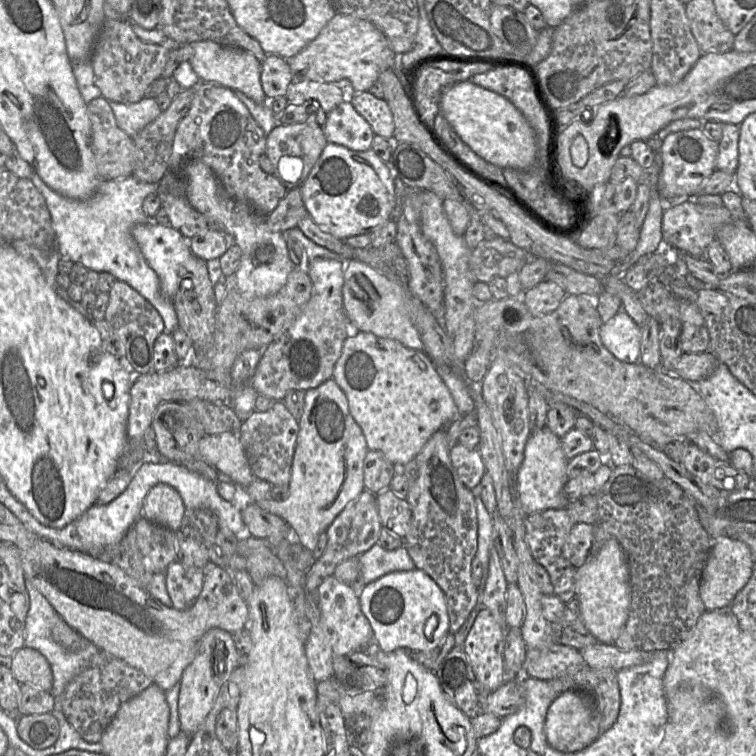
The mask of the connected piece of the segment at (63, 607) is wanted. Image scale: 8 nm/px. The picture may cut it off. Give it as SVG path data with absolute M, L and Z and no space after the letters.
M47 539L39 540L32 548L20 551L25 580L31 582L70 627L100 651L141 671L165 692L180 681L184 669L196 656L201 637L207 631L220 628L234 635L244 629L249 620L247 604L240 596L232 574L212 563L204 568L203 589L195 604L190 609L179 611L168 608L153 598L147 590L110 561L58 546Z

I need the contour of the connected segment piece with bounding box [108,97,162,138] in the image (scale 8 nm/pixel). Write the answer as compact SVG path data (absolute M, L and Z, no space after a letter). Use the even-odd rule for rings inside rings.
M144 97L137 103L108 102L115 115L118 127L131 138L135 137L162 112L155 98Z

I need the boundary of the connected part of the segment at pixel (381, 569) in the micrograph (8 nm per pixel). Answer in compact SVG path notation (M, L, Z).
M378 543L358 556L360 563L360 576L352 585L355 590L360 590L378 578L394 571L413 570L415 564L406 548L400 546L393 550L386 550Z

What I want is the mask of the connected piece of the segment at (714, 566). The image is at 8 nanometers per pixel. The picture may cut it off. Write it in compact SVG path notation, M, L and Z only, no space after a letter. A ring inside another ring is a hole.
M733 537L718 538L713 543L700 581L699 593L706 610L729 608L736 594L749 581L752 568L752 550L747 544Z

